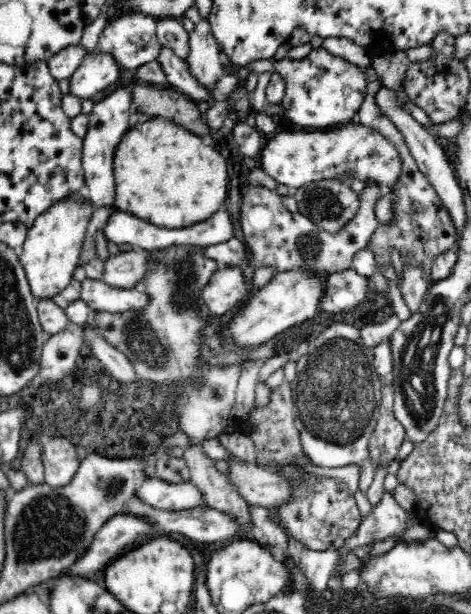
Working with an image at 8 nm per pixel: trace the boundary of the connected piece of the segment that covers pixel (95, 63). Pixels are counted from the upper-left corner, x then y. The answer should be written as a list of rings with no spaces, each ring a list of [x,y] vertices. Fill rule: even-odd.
[[[88,54],[80,67],[68,78],[69,94],[77,100],[91,100],[110,84],[118,81],[119,62],[108,54]]]

